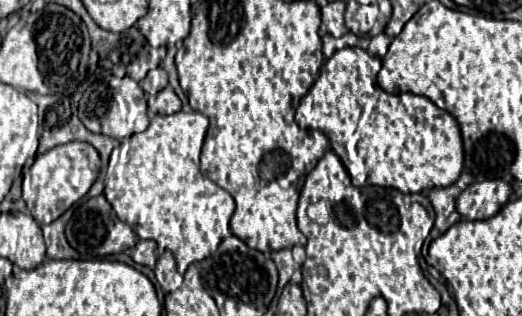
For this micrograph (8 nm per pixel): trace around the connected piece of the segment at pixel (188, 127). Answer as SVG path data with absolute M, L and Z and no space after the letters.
M180 110L172 116L152 118L144 132L132 134L112 151L104 182L104 196L112 204L116 216L126 222L142 240L154 240L159 252L172 252L180 274L184 274L192 262L204 260L218 248L224 232L228 232L226 228L234 212L234 198L200 172L200 150L206 128L208 118L200 112L186 114Z

